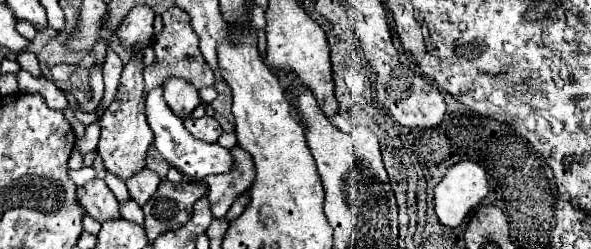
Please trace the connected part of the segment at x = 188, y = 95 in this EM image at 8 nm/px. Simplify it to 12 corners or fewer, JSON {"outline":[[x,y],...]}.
{"outline":[[167,78],[163,96],[177,116],[201,104],[199,92],[185,78]]}

